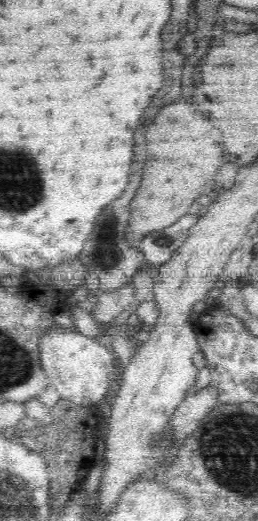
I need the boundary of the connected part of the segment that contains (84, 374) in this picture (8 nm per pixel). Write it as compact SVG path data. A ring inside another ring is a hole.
M52 327L39 339L40 361L42 369L46 372L50 387L60 395L62 401L76 404L81 407L98 407L100 401L108 398L110 376L114 373L113 353L100 345L98 340L78 333L73 328Z

